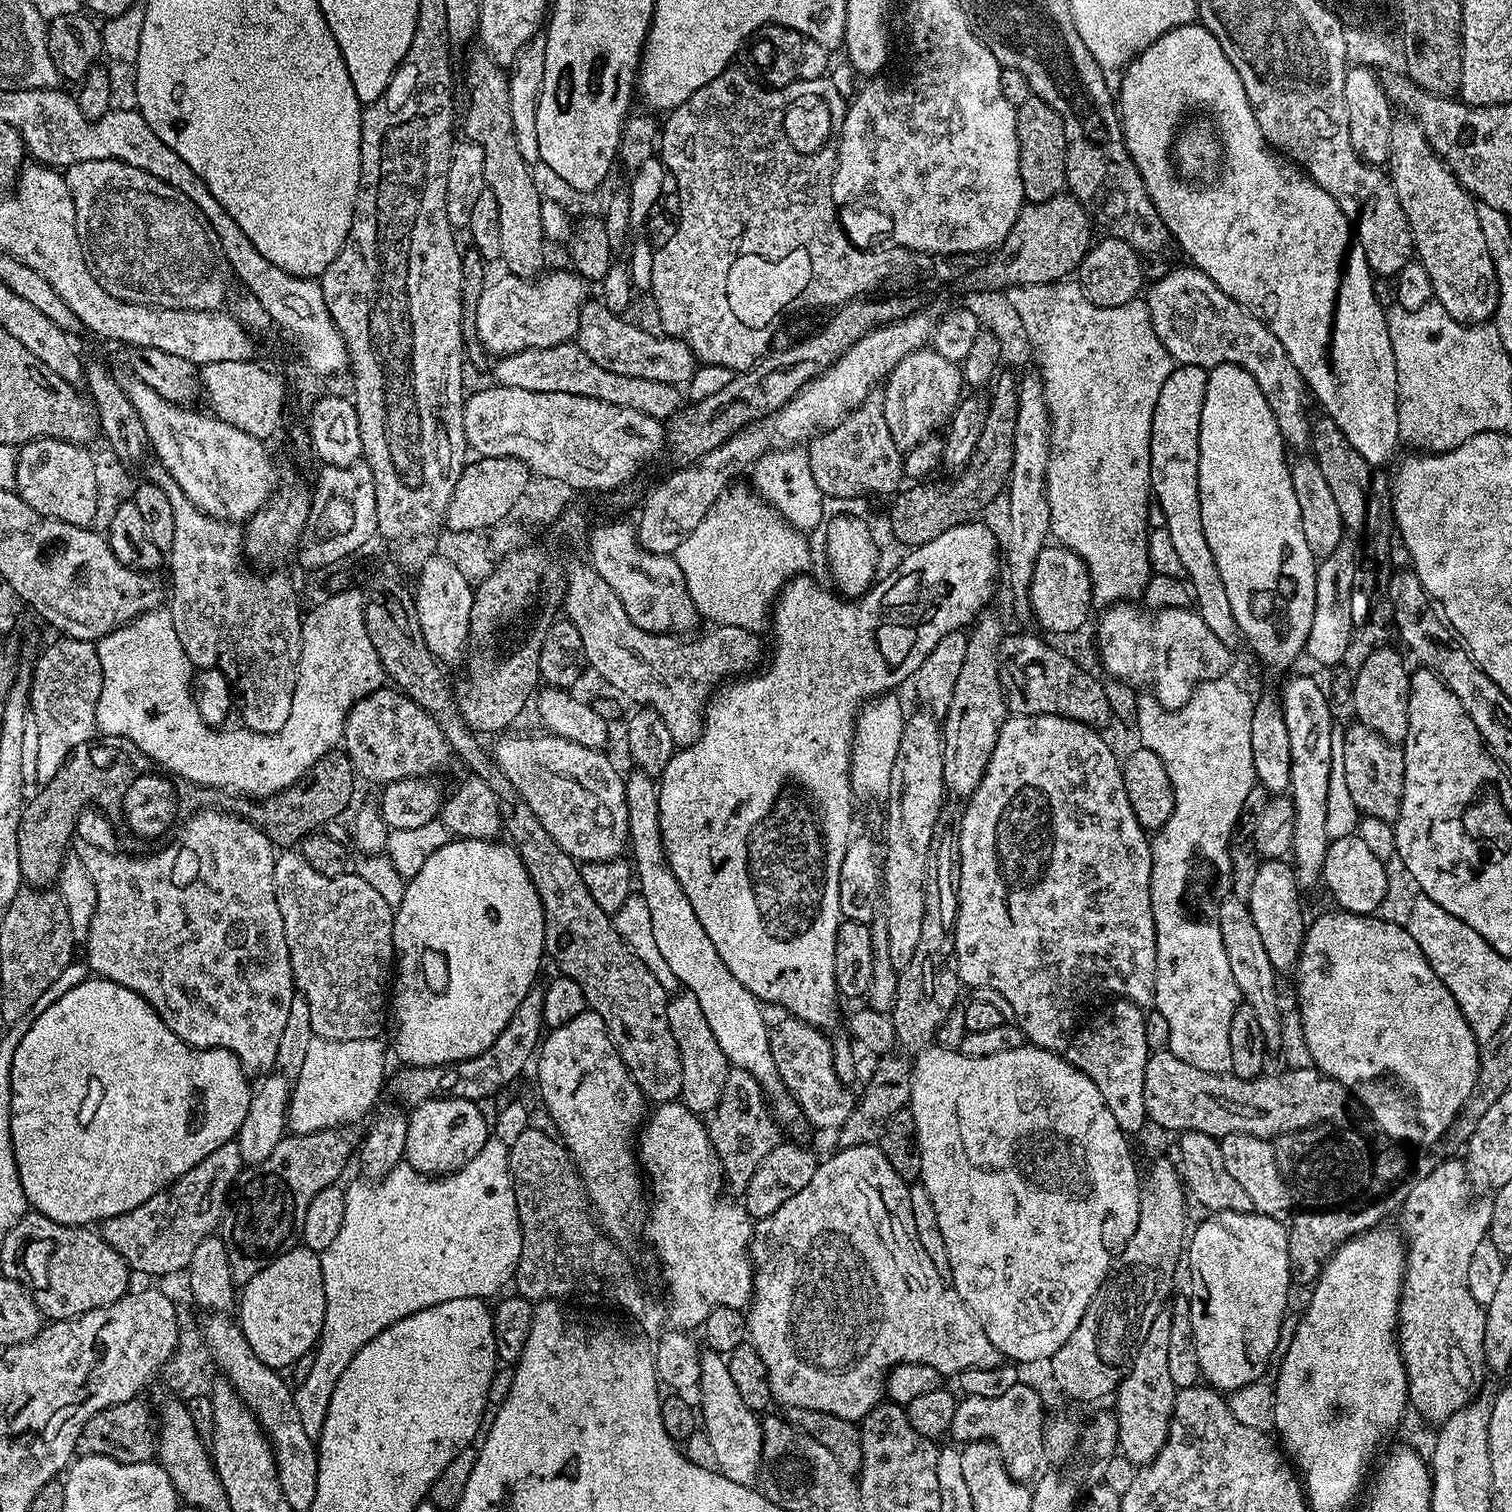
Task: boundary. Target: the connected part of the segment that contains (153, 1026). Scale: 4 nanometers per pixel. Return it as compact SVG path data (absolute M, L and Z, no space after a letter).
M87 978L69 993L63 994L62 998L58 998L44 1013L37 1015L14 1051L10 1134L16 1169L29 1205L46 1218L69 1226L96 1226L118 1214L126 1214L142 1206L142 1202L154 1198L154 1194L171 1188L175 1180L182 1178L182 1174L194 1170L194 1166L214 1154L218 1146L233 1143L240 1135L240 1127L242 1122L246 1122L254 1091L247 1079L249 1077L240 1064L240 1059L230 1050L195 1048L182 1042L182 1038L178 1038L178 1034L174 1034L174 1030L170 1030L170 1026L162 1022L150 1002L143 1000L137 992L115 984L113 980Z

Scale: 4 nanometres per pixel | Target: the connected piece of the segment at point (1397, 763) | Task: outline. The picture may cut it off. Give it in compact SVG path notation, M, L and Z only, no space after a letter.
M1359 722L1349 723L1345 730L1345 774L1347 789L1360 814L1395 821L1402 806L1404 789L1404 750L1391 744L1378 732Z

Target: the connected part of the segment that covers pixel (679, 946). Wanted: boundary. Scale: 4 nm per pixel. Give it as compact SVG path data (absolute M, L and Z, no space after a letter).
M624 790L624 793L626 794L630 852L632 848L634 854L634 858L632 857L634 876L639 895L643 897L650 909L650 920L654 922L654 943L657 944L662 958L666 958L676 981L687 991L692 992L694 998L698 998L698 1003L702 1005L702 1014L706 1014L706 1022L710 1022L710 1030L714 1030L714 1038L718 1038L718 1046L722 1046L722 1054L726 1054L729 1065L746 1070L760 1083L760 1088L770 1101L771 1111L781 1125L787 1126L794 1123L796 1119L800 1120L802 1116L800 1107L796 1104L791 1092L785 1088L778 1074L778 1066L774 1066L774 1054L770 1054L768 1041L770 1024L769 1021L764 1021L763 1010L765 1009L761 1001L757 1000L754 994L750 994L750 990L746 990L746 986L742 986L742 982L738 982L738 978L730 974L730 970L726 970L726 962L718 958L718 950L714 950L714 942L710 942L710 934L702 930L702 922L698 922L698 914L694 914L690 900L664 857L661 842L659 791Z

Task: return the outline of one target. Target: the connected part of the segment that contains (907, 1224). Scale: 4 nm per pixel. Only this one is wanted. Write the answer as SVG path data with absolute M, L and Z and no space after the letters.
M859 1144L853 1148L836 1150L829 1160L821 1159L814 1170L814 1176L794 1197L785 1202L769 1217L755 1221L752 1230L752 1299L746 1308L748 1317L748 1340L758 1350L758 1358L766 1366L772 1399L785 1409L805 1408L834 1414L843 1420L859 1422L870 1410L874 1410L886 1396L888 1371L895 1364L925 1364L934 1366L941 1377L955 1377L968 1368L995 1368L1002 1357L995 1346L986 1338L986 1330L976 1315L966 1306L964 1299L945 1277L938 1274L930 1254L922 1250L918 1242L918 1230L914 1230L914 1210L910 1210L909 1185L890 1166L886 1154L876 1144Z

